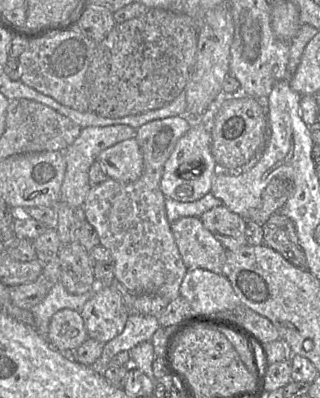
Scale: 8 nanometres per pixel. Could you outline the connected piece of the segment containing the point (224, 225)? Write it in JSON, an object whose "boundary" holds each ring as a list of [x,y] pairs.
{"boundary":[[[220,205],[205,212],[200,220],[226,250],[237,250],[248,244],[245,236],[247,221],[226,206]]]}

